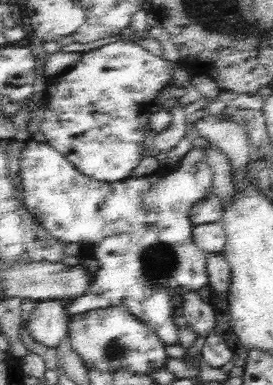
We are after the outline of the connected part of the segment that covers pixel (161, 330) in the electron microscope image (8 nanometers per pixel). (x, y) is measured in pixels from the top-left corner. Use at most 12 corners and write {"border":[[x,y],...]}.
{"border":[[28,142],[25,208],[99,262],[68,317],[126,306],[177,344],[209,285],[205,149],[111,184]]}

